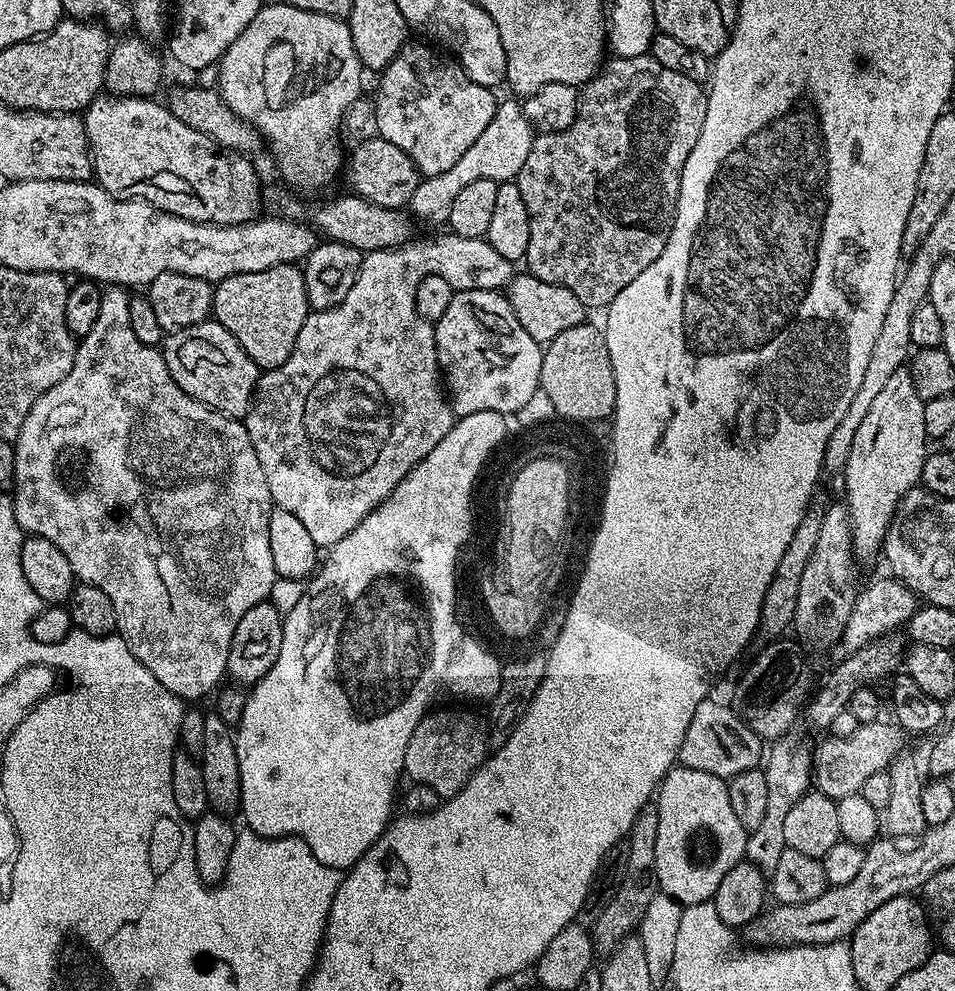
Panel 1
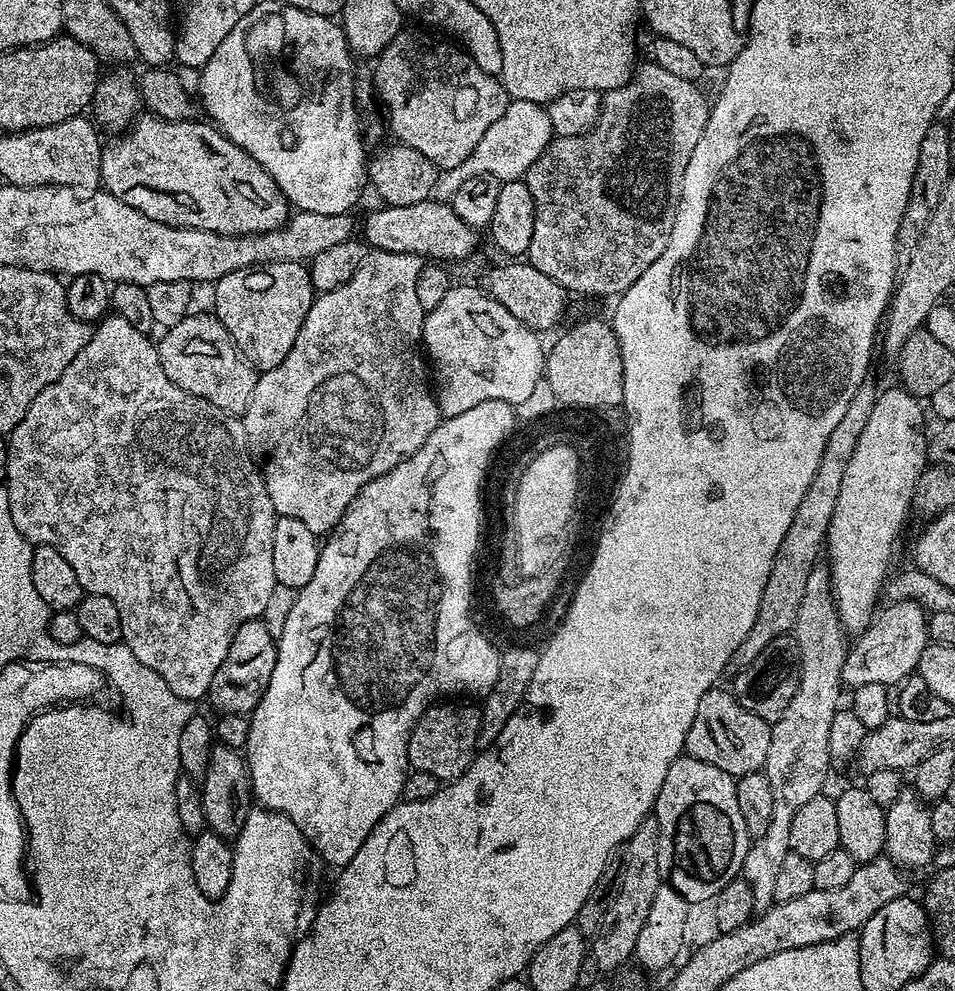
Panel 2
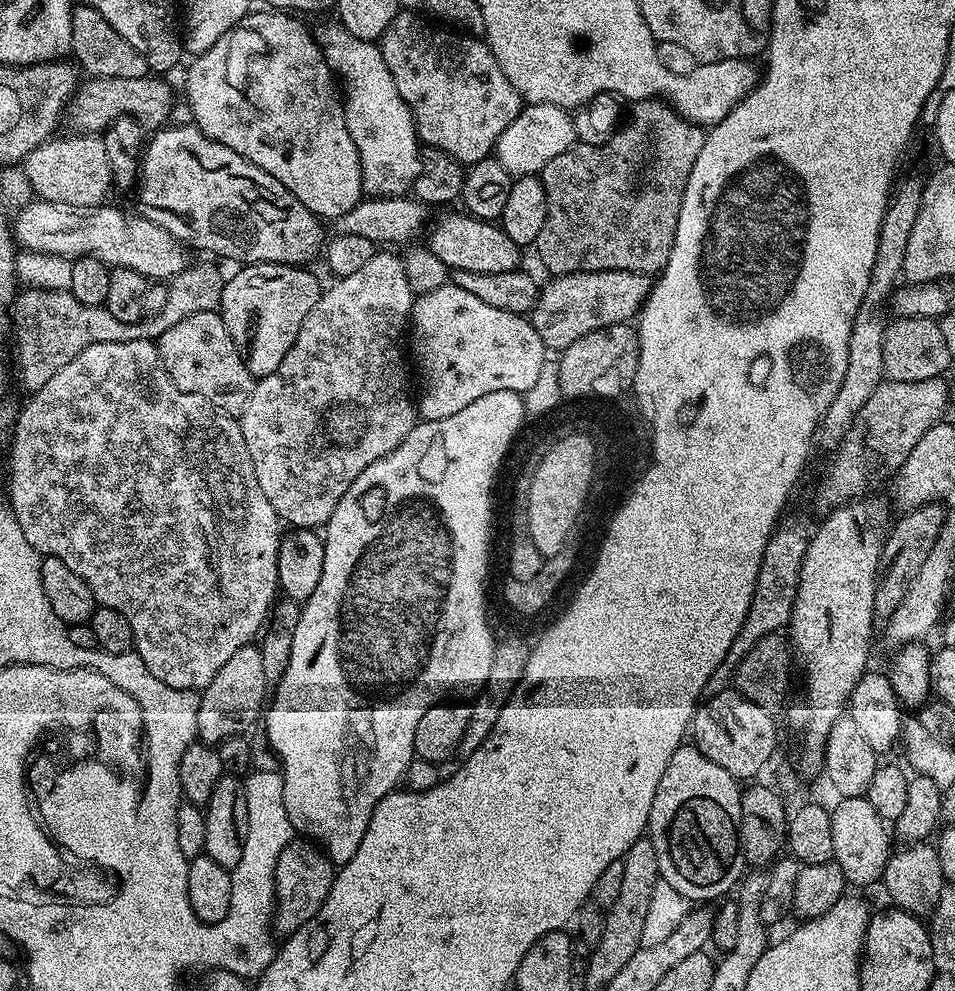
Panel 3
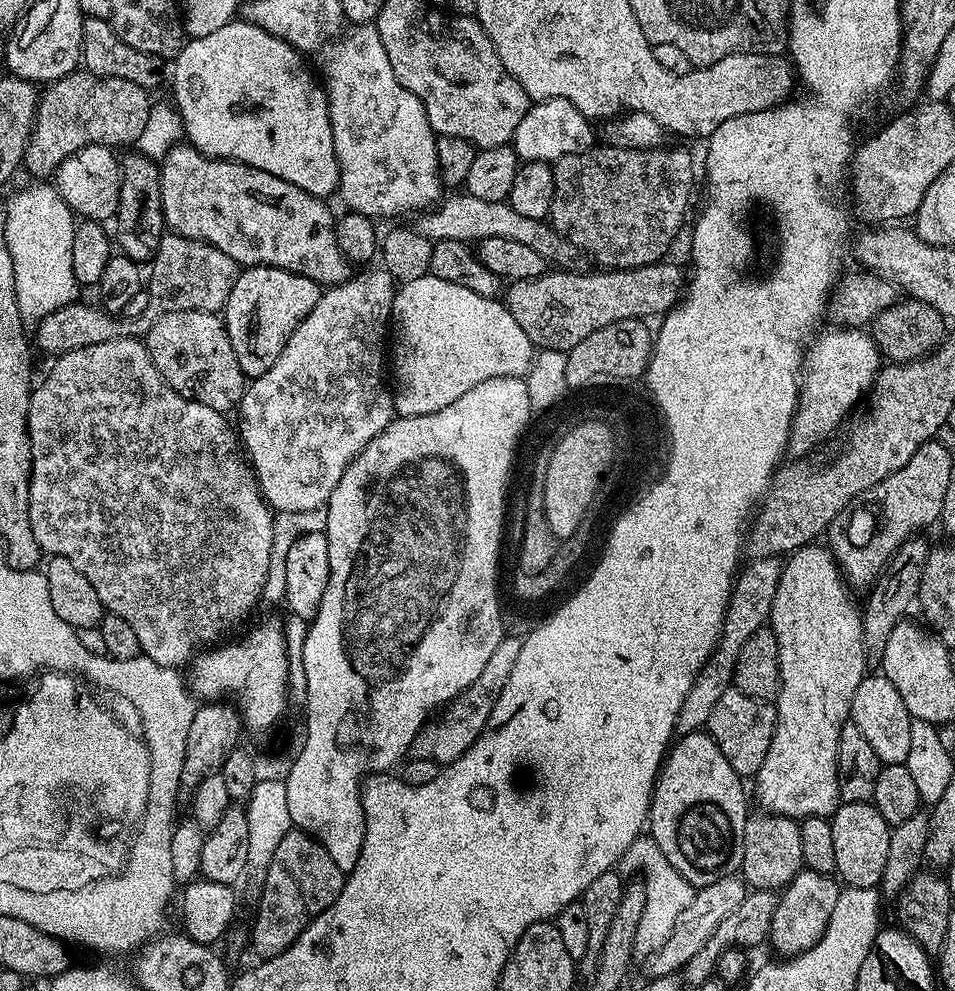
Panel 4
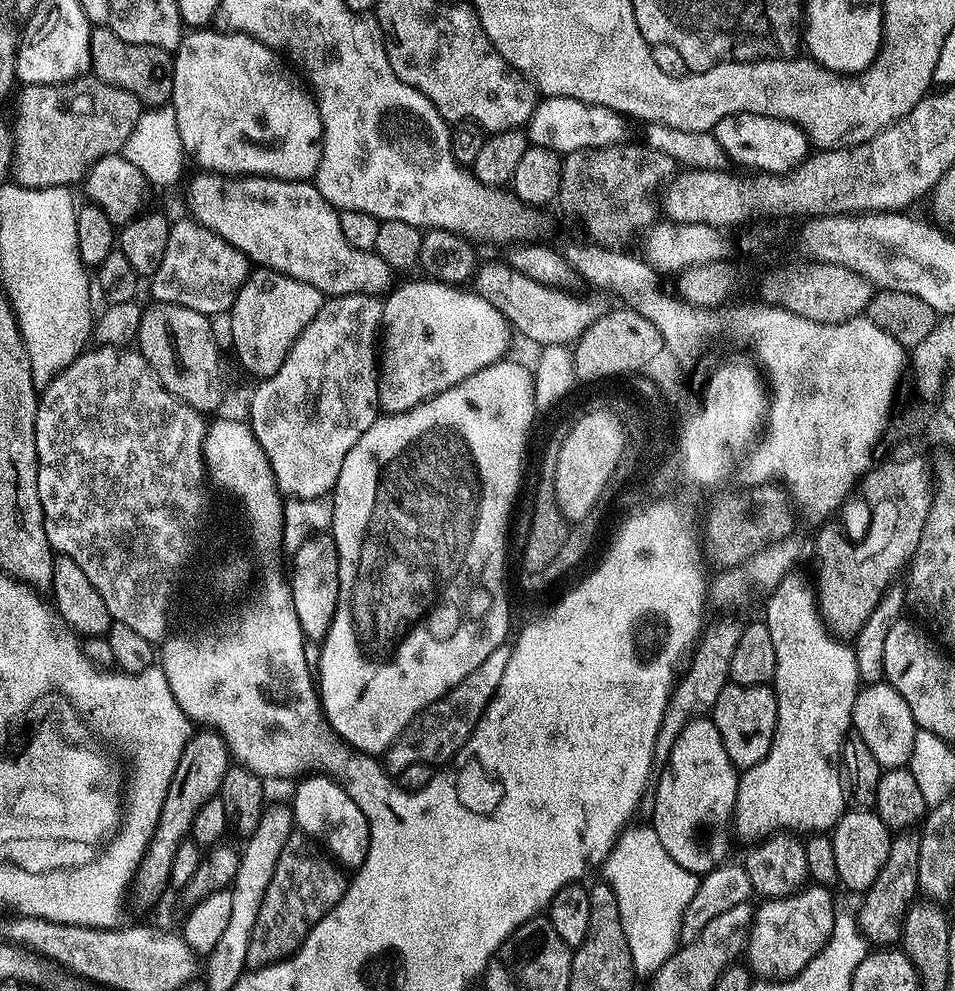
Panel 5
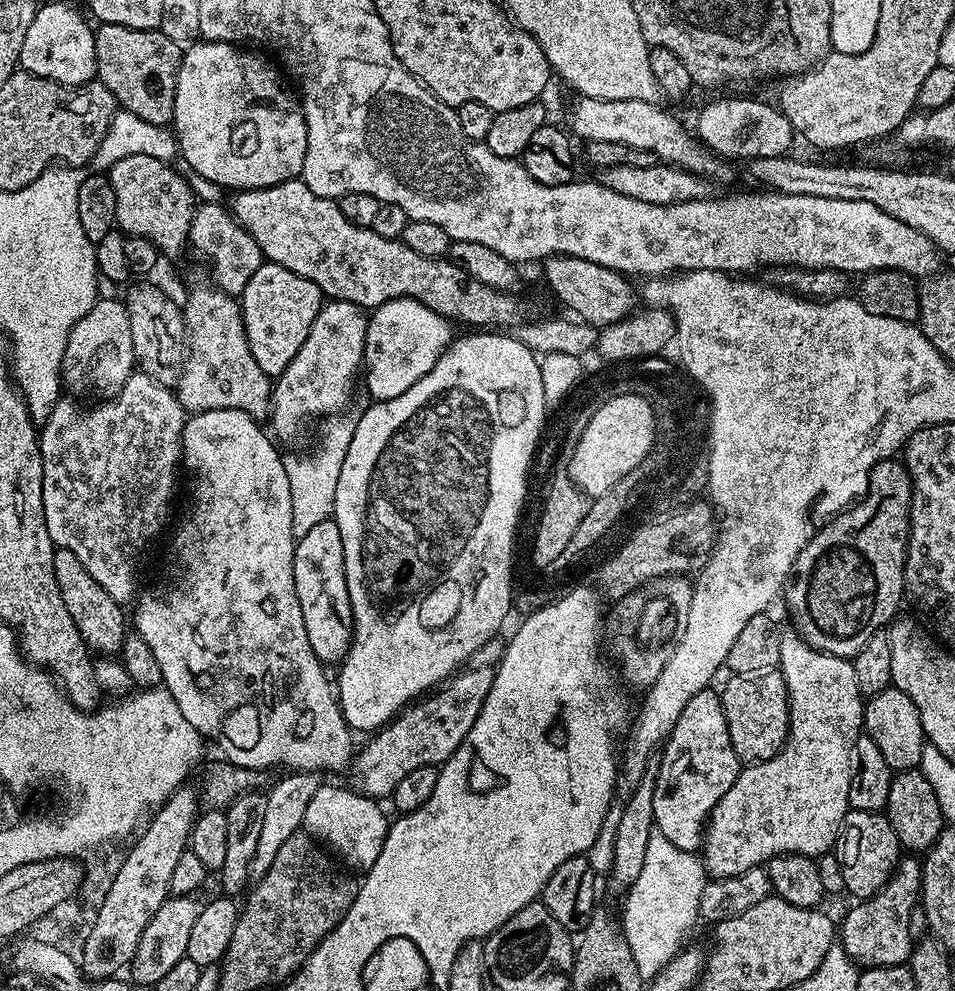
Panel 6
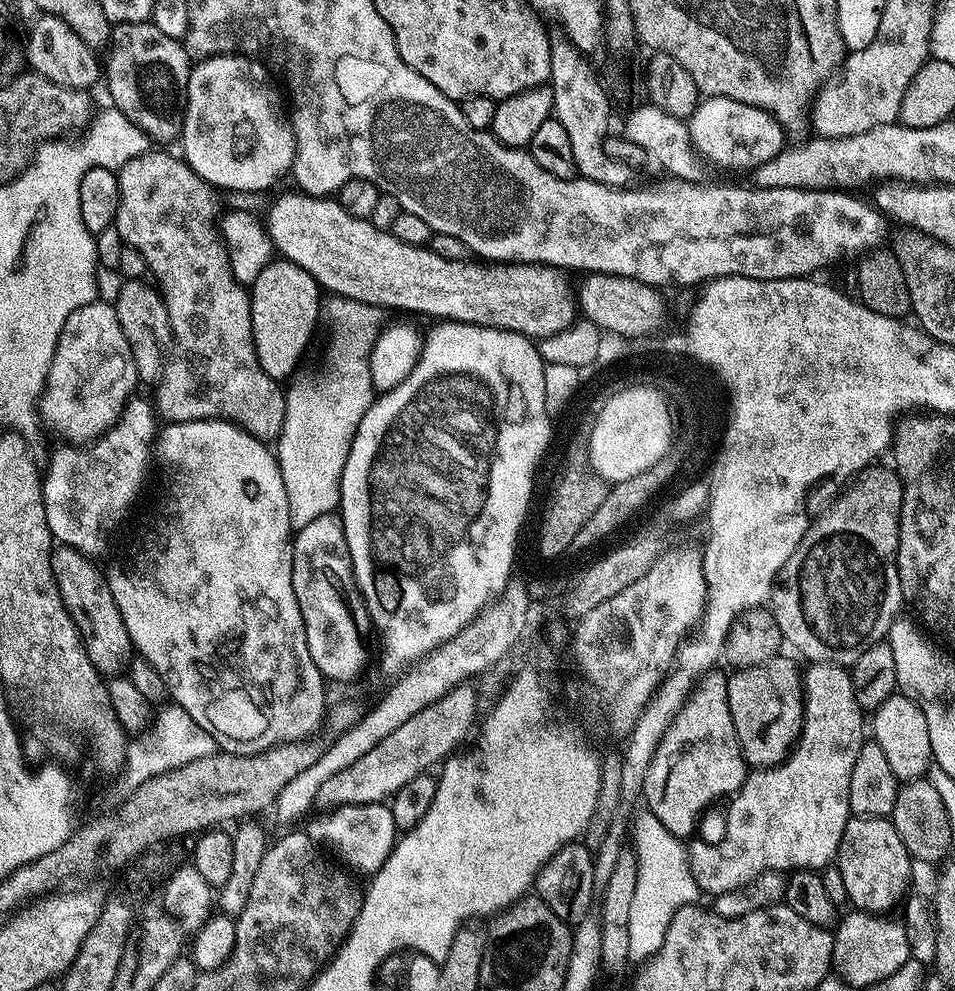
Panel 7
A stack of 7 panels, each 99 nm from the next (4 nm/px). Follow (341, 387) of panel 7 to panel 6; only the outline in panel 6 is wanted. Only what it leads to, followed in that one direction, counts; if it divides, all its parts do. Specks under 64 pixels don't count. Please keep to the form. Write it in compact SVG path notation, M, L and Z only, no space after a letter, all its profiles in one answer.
M338 414L329 417L320 427L316 449L308 460L299 460L290 454L284 456L286 478L290 478L290 502L292 503L292 532L298 538L308 533L318 522L329 519L334 513L334 494L338 490L338 474L342 474L342 462L346 462L346 450L350 450L350 438L356 429L356 420Z

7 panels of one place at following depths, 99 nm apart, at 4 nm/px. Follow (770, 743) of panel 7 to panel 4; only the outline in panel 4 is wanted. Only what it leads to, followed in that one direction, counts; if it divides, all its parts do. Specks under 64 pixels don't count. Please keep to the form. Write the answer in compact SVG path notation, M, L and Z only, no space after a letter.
M733 686L726 690L726 694L722 694L722 698L718 698L708 719L706 731L714 738L718 750L722 750L726 762L734 766L740 777L752 778L762 766L766 750L770 750L770 738L774 738L775 725L776 710L771 703L742 694Z

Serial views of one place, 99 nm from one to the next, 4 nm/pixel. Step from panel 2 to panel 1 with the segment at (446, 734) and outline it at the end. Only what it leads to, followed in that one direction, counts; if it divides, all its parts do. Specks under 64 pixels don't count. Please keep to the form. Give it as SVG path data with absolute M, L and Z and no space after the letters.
M439 708L429 710L418 722L418 726L414 726L414 734L410 734L410 742L406 746L403 775L411 783L430 786L430 790L434 790L441 798L447 798L467 789L468 779L488 759L490 747L488 748L488 732L484 729L483 722L474 713L455 712L452 708Z

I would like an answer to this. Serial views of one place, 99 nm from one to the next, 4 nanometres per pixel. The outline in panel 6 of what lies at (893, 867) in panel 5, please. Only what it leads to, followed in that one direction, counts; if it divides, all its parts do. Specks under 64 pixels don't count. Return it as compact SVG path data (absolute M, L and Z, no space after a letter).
M905 855L896 864L892 877L882 890L867 900L853 903L853 908L844 916L844 925L838 928L838 942L846 954L861 969L889 968L895 964L907 965L914 947L912 940L912 911L917 911L922 864L915 855Z

